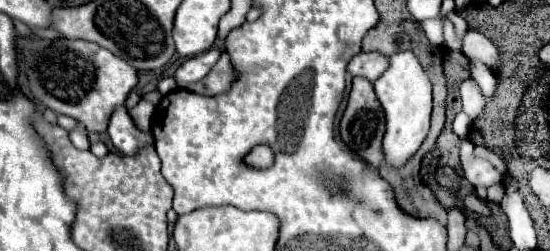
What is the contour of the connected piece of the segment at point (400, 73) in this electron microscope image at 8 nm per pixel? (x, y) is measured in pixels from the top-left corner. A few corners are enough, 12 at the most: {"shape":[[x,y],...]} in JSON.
{"shape":[[412,50],[374,82],[384,154],[402,166],[430,128],[432,84]]}

